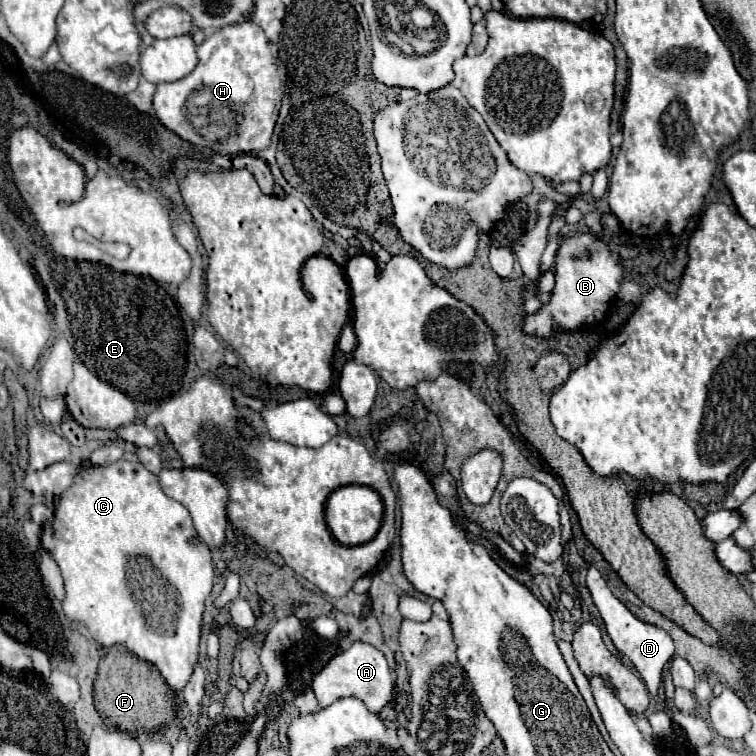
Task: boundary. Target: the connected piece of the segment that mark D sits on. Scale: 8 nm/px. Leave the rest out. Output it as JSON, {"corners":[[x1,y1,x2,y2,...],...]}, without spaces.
{"corners":[[589,568,589,570,587,570,587,588,589,588,591,596,593,596,595,606,599,608,599,612,601,612,601,616,603,616,603,620,605,620,607,634,609,634,609,638,613,640,615,648,631,660,631,664,635,666,635,670,639,672,639,676,645,680,647,690,649,690,649,692,653,694,653,698,659,702,659,698,657,698,657,688,659,688,659,684,661,684,663,668,665,668,665,664,671,660,673,650,675,650,671,636,669,636,663,628,639,620,621,600,617,600,617,598,613,596,613,592,609,590,607,582,603,580,603,576,599,574,597,568]]}

